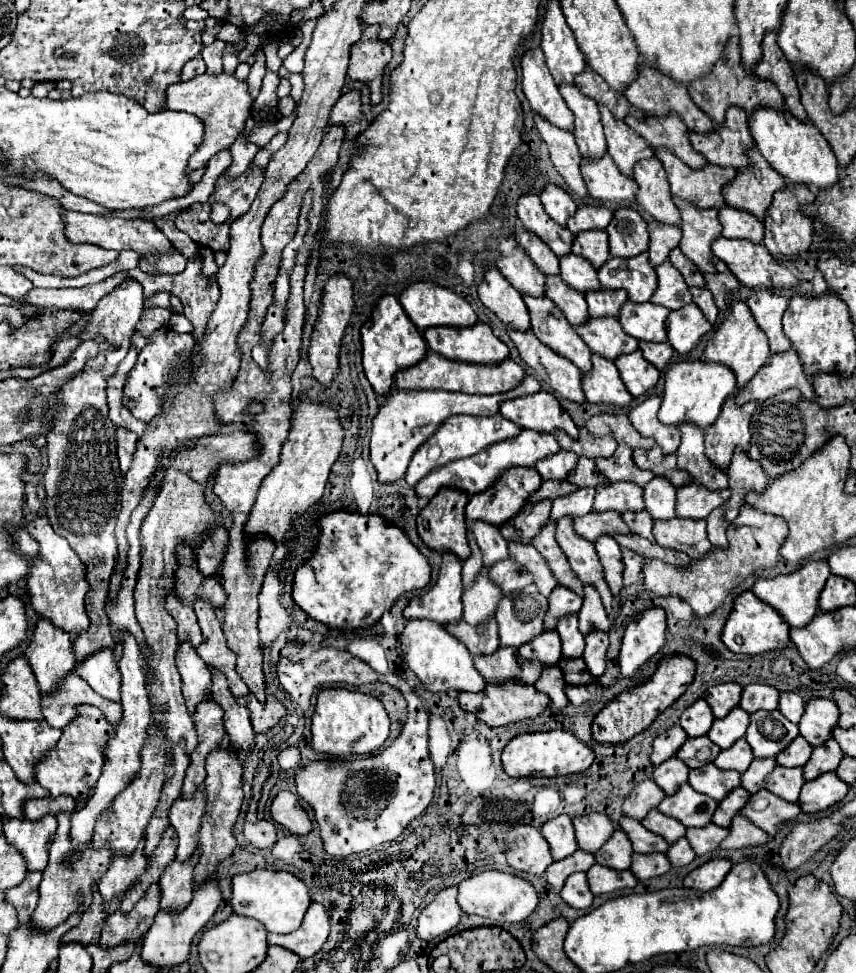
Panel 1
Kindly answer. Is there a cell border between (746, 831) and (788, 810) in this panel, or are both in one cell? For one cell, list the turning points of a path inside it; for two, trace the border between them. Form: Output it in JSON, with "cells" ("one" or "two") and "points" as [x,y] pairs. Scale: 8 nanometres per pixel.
{"cells":"two","points":[[740,813],[742,816],[745,816],[745,819],[751,820],[758,828],[764,830],[770,837]]}

